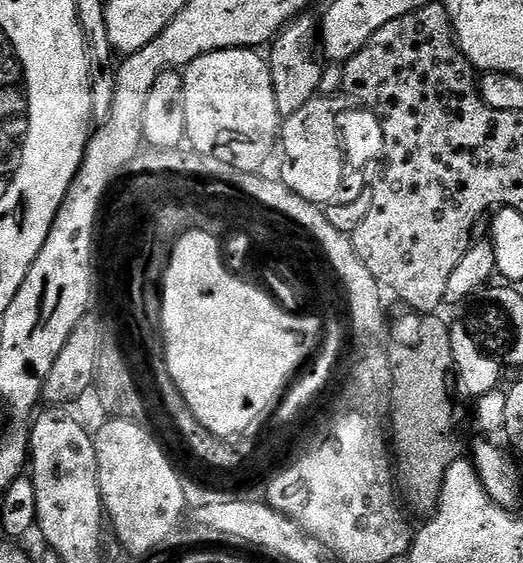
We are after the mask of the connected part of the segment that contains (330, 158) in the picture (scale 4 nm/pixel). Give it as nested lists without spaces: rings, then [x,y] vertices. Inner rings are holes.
[[[303,114],[291,116],[292,123],[283,128],[282,151],[292,155],[288,159],[288,172],[282,175],[283,183],[298,197],[317,205],[335,204],[345,194],[345,174],[340,164],[340,149],[333,132],[334,119],[331,114],[316,115],[313,119],[303,119]]]

